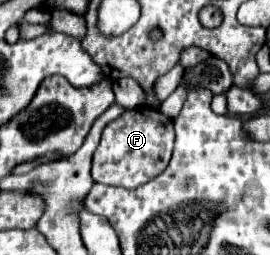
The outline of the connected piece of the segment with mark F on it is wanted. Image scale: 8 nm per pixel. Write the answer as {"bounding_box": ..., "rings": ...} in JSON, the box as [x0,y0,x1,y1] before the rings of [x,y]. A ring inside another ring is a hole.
{"bounding_box":[92,106,174,188],"rings":[[[138,106],[126,110],[118,120],[110,122],[104,132],[98,150],[92,158],[92,178],[100,184],[136,188],[144,180],[156,178],[170,162],[174,148],[174,126],[160,110],[150,106]]]}

